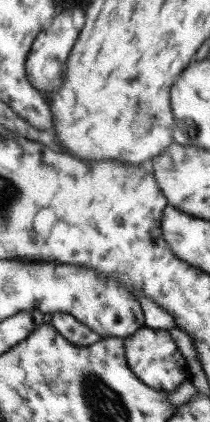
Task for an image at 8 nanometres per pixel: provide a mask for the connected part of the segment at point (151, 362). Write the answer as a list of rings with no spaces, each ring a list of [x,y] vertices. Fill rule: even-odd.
[[[143,327],[125,337],[125,358],[133,374],[153,389],[172,391],[191,378],[188,361],[177,348],[175,337],[168,330]]]

